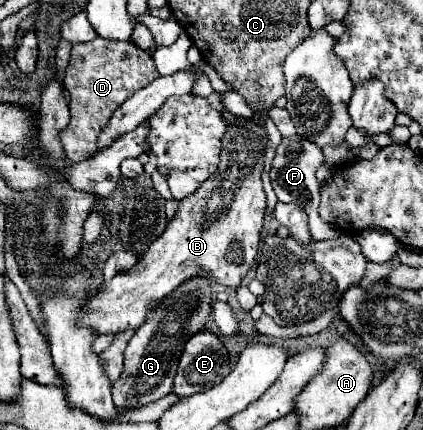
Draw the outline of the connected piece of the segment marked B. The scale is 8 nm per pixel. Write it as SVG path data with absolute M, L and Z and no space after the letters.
M233 117L227 125L227 131L223 135L223 149L221 149L221 163L217 171L189 197L179 201L179 209L173 215L173 219L167 223L165 233L149 243L149 249L141 255L143 259L133 267L129 273L121 273L113 277L111 281L105 281L99 289L99 295L95 295L89 301L91 313L81 317L83 325L93 327L97 333L119 333L125 329L137 329L143 325L157 301L161 301L165 295L169 295L183 279L195 277L195 275L207 275L209 279L237 289L241 279L251 269L251 263L257 257L257 249L261 243L261 229L263 229L263 215L265 215L265 191L261 183L263 175L263 159L267 149L267 129L259 121L259 117Z

